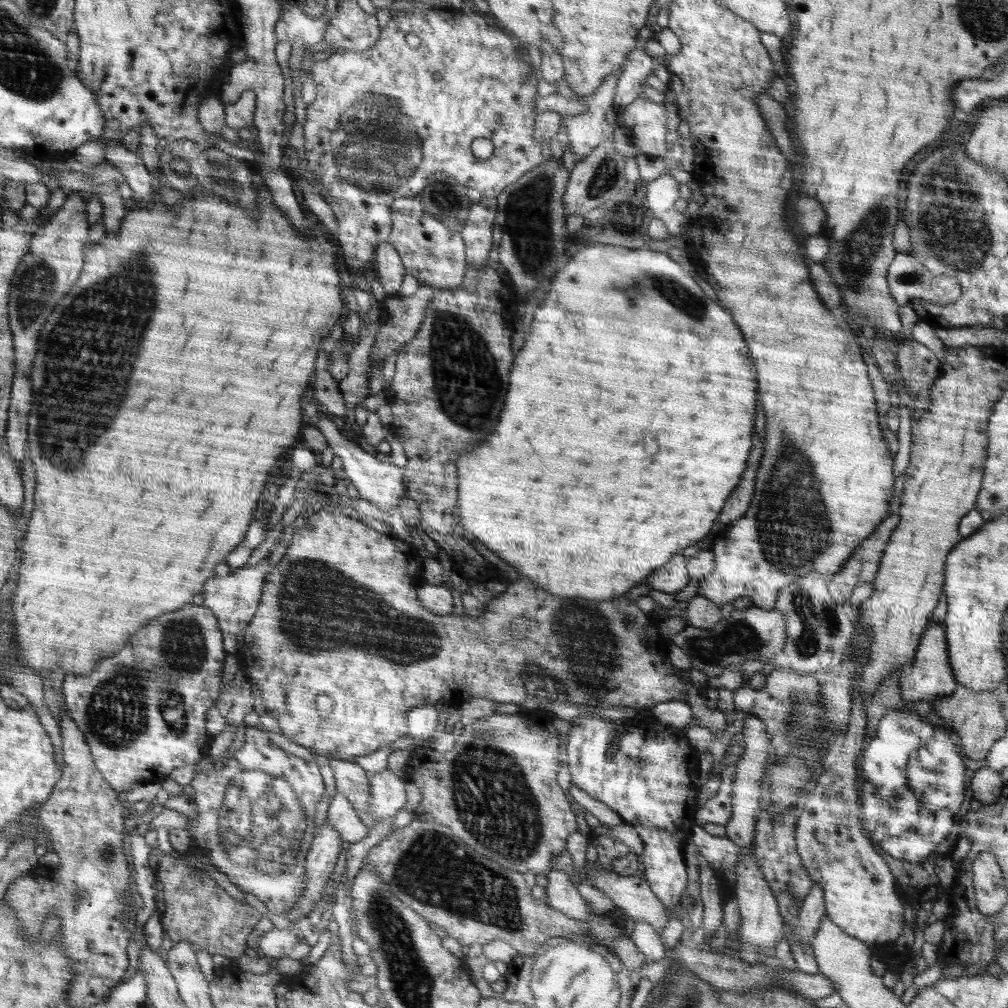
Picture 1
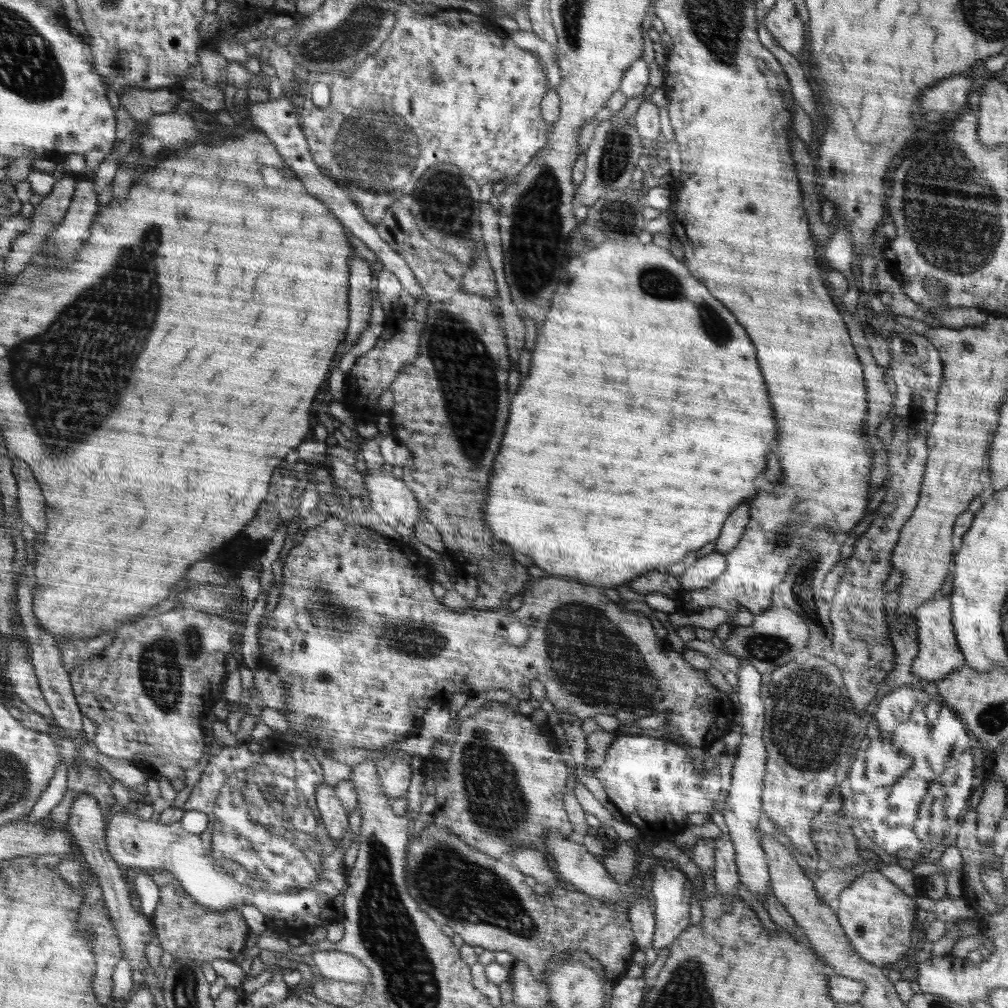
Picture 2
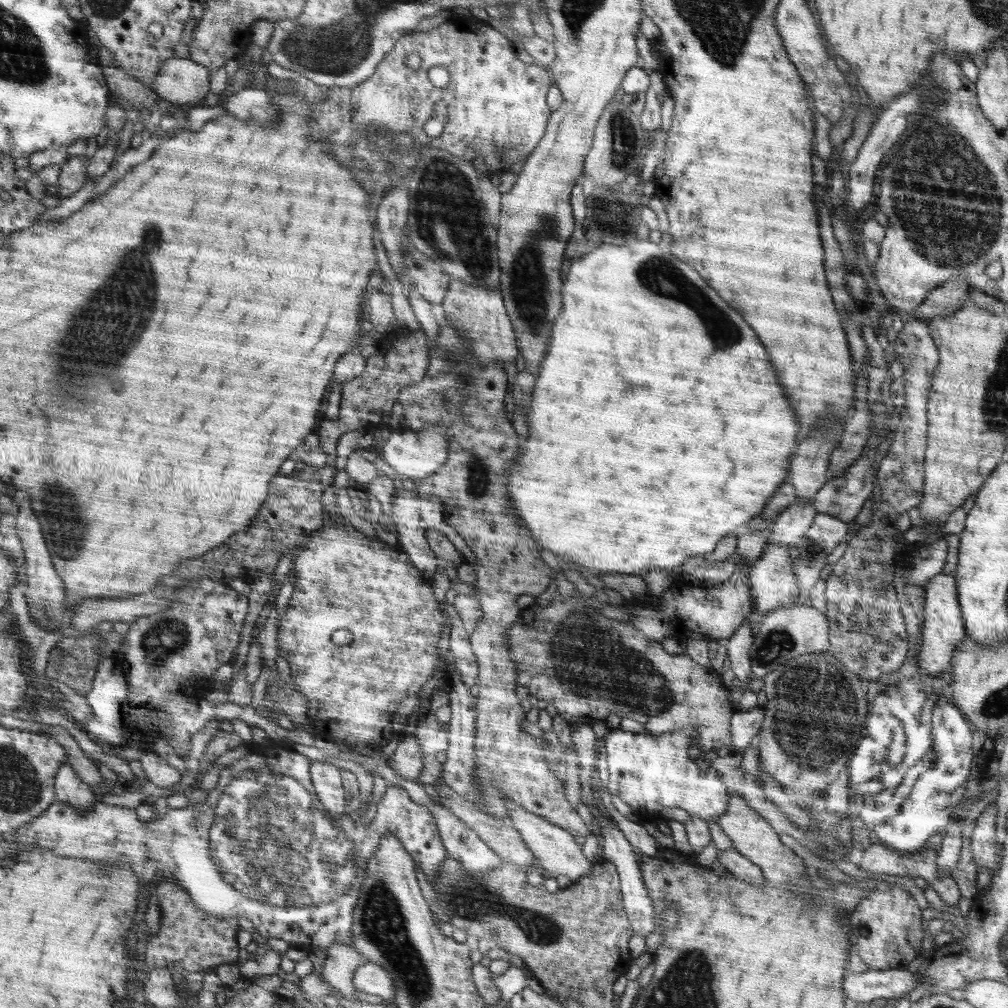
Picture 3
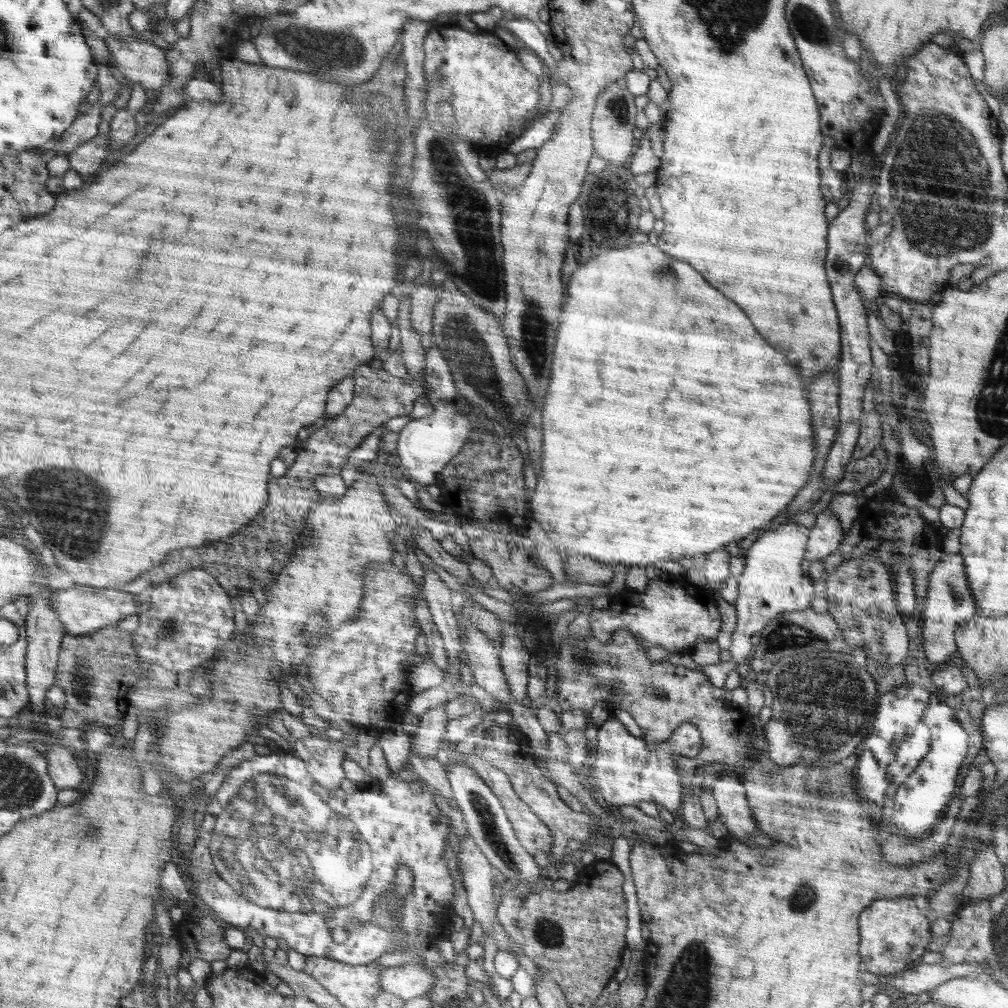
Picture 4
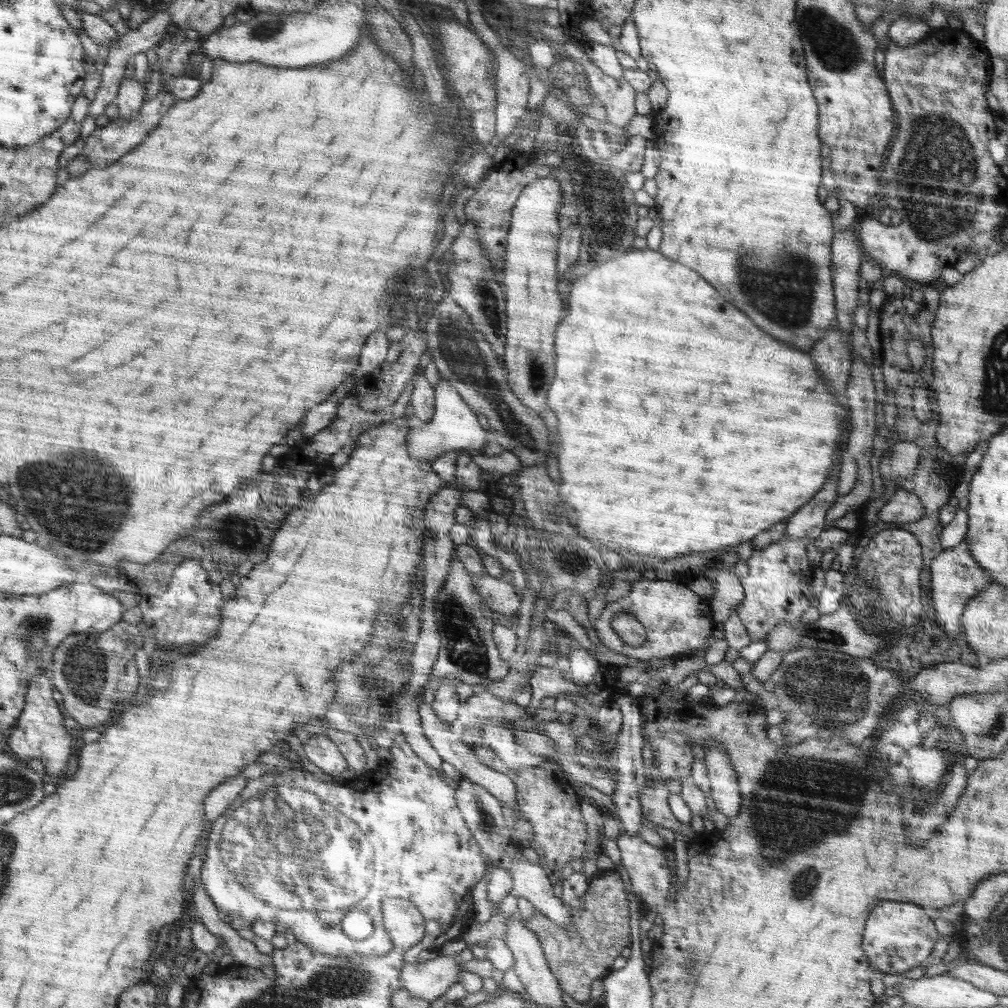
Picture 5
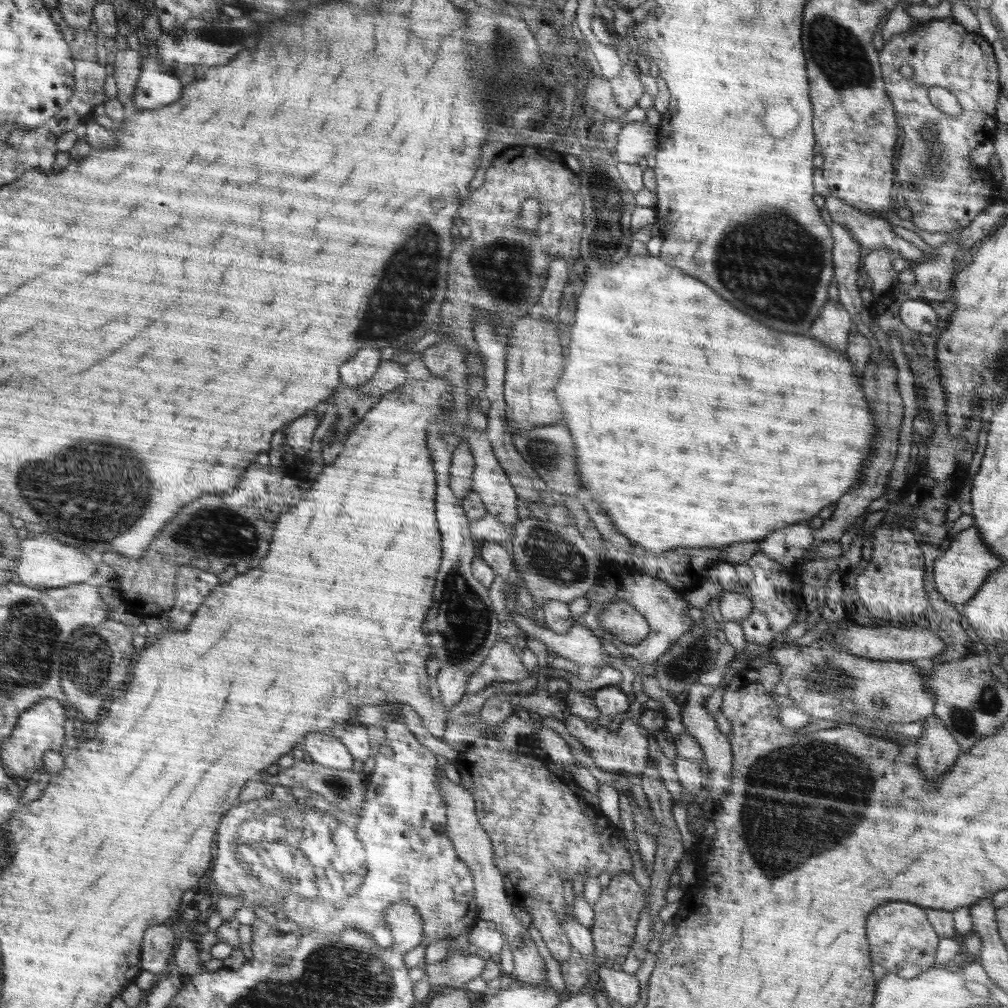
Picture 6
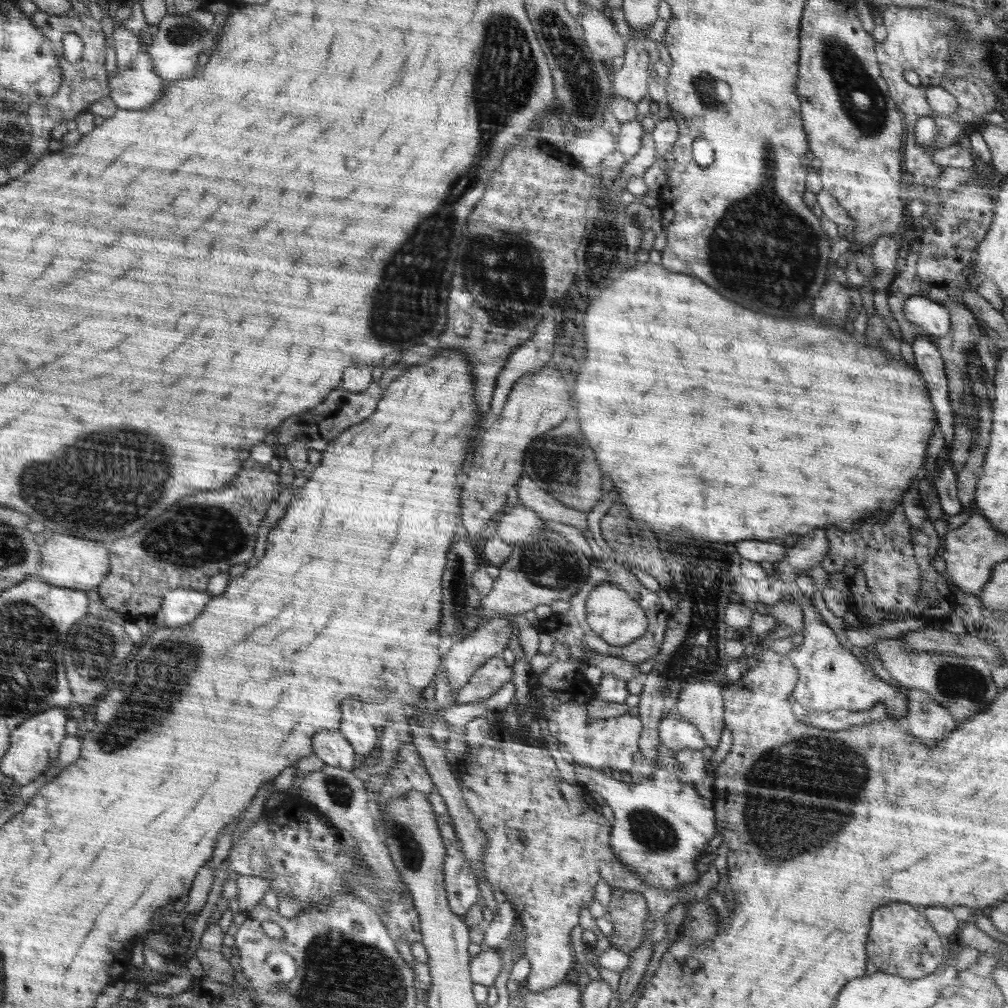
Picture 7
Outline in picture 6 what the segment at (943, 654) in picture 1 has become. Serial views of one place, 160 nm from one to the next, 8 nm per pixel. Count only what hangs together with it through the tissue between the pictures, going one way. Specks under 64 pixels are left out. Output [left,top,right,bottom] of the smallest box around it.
[934,524,1003,610]

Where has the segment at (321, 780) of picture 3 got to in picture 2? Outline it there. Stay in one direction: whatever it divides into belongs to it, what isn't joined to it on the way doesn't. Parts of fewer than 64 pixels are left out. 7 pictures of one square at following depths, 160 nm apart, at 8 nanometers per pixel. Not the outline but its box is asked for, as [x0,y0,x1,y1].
[315,782,349,848]

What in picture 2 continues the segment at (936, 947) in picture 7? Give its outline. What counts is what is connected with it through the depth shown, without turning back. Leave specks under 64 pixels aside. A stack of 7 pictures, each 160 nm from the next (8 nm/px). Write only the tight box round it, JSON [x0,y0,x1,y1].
[836,870,917,969]

